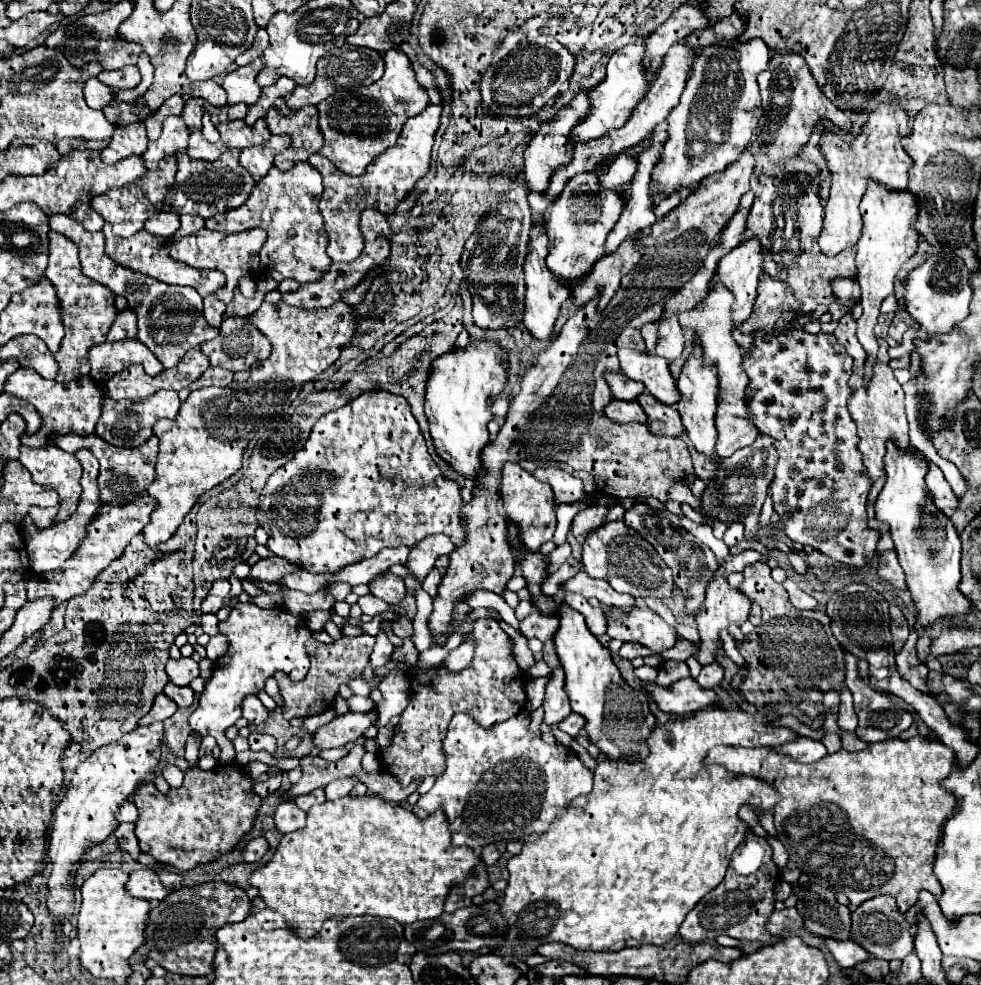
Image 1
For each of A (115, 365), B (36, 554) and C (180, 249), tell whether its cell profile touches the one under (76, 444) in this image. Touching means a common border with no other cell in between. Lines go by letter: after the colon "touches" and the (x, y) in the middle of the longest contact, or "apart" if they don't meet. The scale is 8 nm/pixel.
A: apart
B: touches (98, 472)
C: apart

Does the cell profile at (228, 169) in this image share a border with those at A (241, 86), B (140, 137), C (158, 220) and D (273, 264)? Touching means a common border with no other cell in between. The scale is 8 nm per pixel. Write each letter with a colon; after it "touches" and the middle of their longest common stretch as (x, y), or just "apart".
A: apart
B: apart
C: touches (171, 212)
D: touches (237, 207)

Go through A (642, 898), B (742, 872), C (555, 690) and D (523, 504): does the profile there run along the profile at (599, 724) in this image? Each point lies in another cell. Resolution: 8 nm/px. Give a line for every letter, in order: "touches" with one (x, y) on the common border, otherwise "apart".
A: touches (636, 760)
B: apart
C: touches (564, 687)
D: touches (521, 539)

